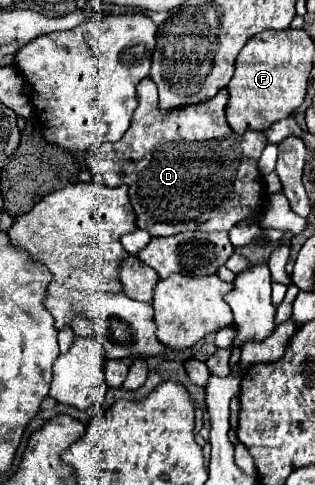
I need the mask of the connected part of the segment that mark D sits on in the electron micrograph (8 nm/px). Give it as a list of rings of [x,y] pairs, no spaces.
[[[142,79],[136,89],[138,107],[124,137],[118,143],[92,147],[86,155],[88,167],[92,169],[96,181],[108,187],[126,183],[130,187],[130,203],[136,211],[136,225],[140,229],[146,229],[152,237],[178,235],[188,229],[230,231],[234,225],[254,219],[264,197],[258,159],[268,141],[264,141],[264,135],[260,131],[246,131],[244,137],[234,135],[226,121],[228,91],[220,89],[218,95],[206,103],[174,109],[164,115],[158,109],[158,89],[152,79]]]

